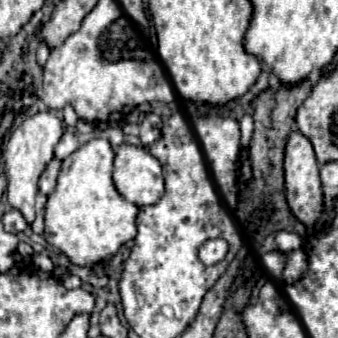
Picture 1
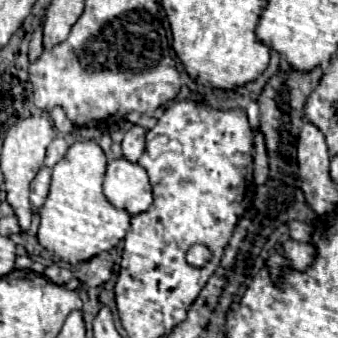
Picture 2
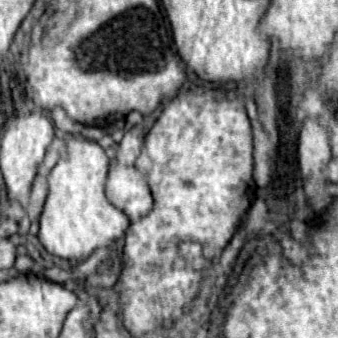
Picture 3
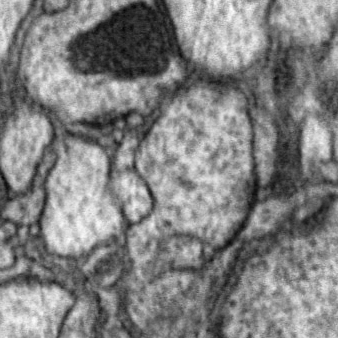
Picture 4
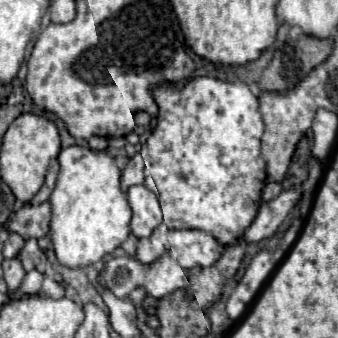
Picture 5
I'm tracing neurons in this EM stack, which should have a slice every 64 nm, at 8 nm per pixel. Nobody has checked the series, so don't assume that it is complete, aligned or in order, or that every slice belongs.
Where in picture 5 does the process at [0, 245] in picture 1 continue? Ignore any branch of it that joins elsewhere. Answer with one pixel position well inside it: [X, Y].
[14, 270]

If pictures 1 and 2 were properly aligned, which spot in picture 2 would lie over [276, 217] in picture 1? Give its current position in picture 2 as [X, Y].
[290, 209]

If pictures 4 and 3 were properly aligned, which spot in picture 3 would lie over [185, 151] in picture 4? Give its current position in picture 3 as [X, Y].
[185, 151]

